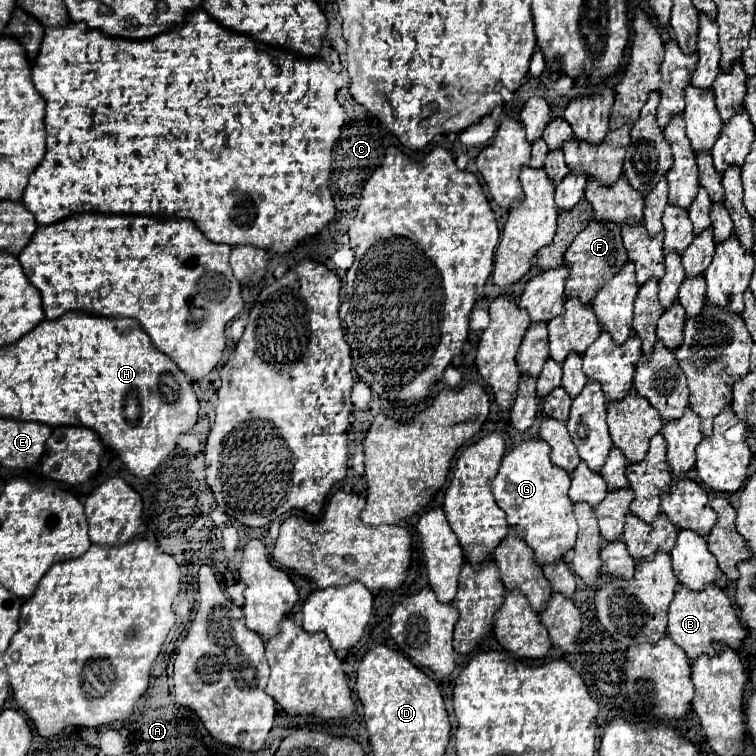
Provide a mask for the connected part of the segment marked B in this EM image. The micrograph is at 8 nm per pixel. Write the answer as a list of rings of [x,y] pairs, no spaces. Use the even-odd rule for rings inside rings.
[[[709,584],[705,590],[689,590],[685,586],[679,586],[675,592],[675,598],[669,606],[669,626],[667,634],[679,644],[689,660],[701,656],[701,654],[713,654],[713,640],[719,640],[727,644],[729,648],[739,650],[741,640],[745,638],[745,630],[741,628],[741,622],[731,606],[731,600],[723,594],[723,590],[715,584]]]

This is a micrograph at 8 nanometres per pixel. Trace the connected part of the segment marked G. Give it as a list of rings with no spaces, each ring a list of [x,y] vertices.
[[[541,438],[523,440],[517,448],[503,456],[499,474],[491,490],[495,502],[507,514],[507,522],[523,532],[523,540],[533,548],[537,564],[549,564],[563,558],[573,548],[577,536],[577,522],[573,516],[573,502],[567,496],[569,474],[555,466],[549,458],[551,446]]]

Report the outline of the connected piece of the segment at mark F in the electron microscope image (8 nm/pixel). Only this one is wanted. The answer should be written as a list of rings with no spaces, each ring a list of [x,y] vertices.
[[[591,220],[587,228],[583,228],[579,236],[575,236],[569,250],[565,252],[565,264],[571,266],[571,274],[565,282],[565,296],[567,298],[575,296],[583,304],[591,302],[595,298],[595,290],[599,288],[599,284],[603,284],[603,280],[609,280],[623,266],[625,260],[627,260],[627,250],[623,248],[619,224]]]

